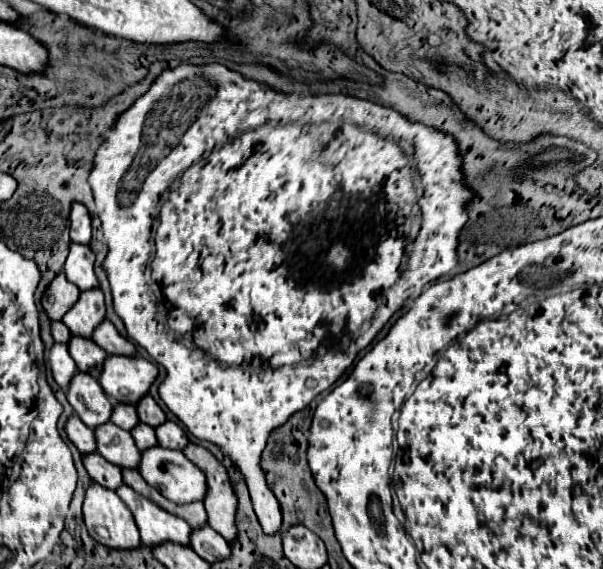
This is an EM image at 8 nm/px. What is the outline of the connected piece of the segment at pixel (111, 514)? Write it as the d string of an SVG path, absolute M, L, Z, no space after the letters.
M91 481L85 503L83 503L83 519L89 535L101 545L113 549L133 549L141 545L137 535L137 525L133 523L133 515L113 489Z

